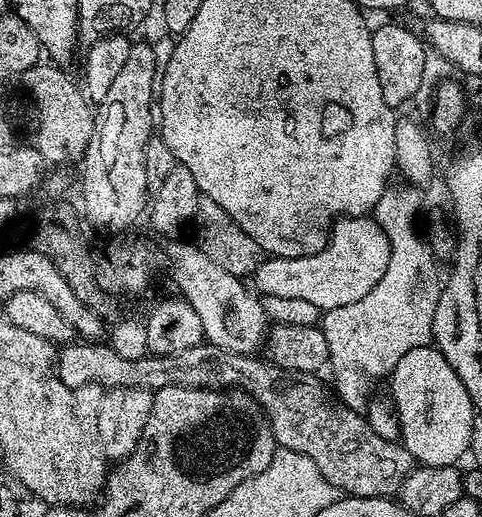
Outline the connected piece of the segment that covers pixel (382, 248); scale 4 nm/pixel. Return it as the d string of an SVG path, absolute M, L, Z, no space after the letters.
M350 215L333 223L328 245L318 253L306 257L265 258L254 276L255 290L261 296L302 297L302 301L310 301L326 312L366 297L382 281L386 265L390 265L390 241L386 233L368 215Z

